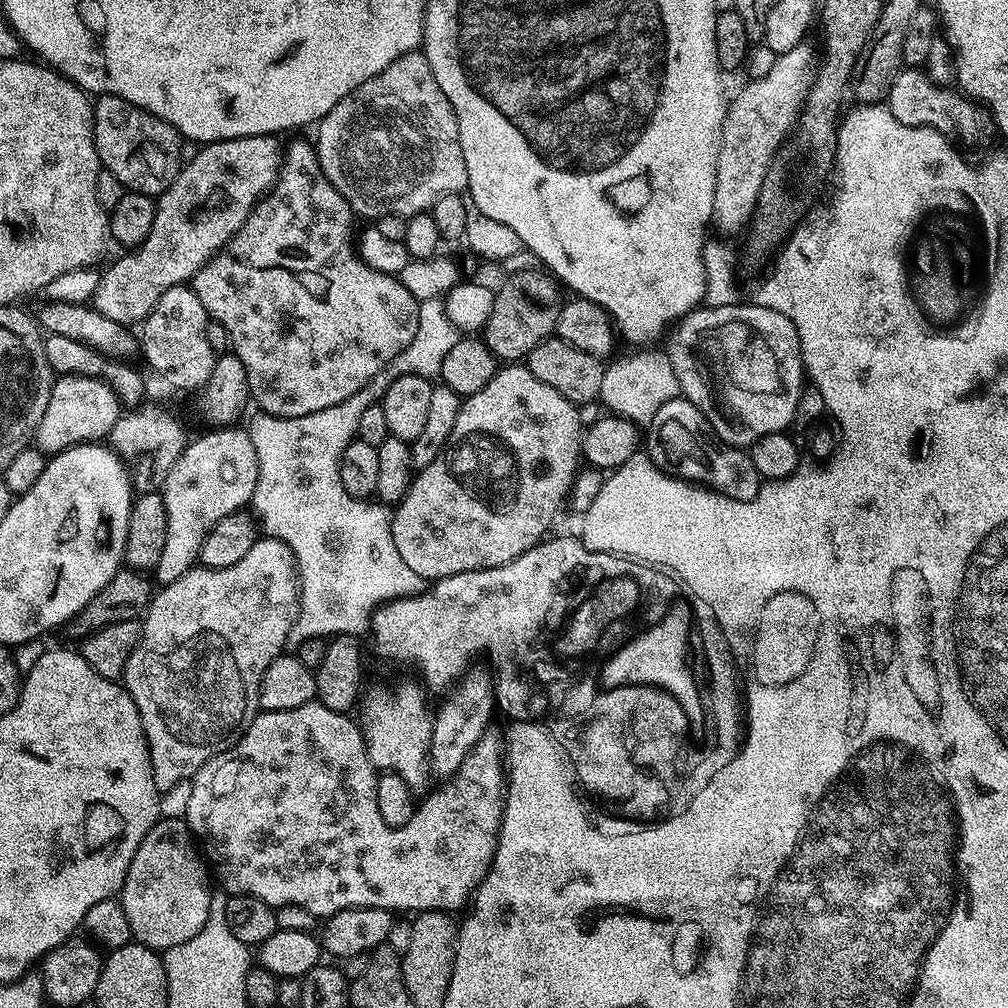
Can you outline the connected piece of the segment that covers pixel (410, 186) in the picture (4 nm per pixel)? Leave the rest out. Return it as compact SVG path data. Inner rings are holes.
M413 50L402 54L397 60L390 62L390 66L386 66L386 70L382 70L382 74L362 82L362 86L358 86L345 100L338 102L324 115L323 120L319 121L319 128L320 137L314 140L314 147L316 157L320 159L320 169L326 174L329 182L344 195L346 202L357 217L369 216L369 218L375 218L391 214L407 218L416 215L418 212L429 211L434 201L442 194L463 193L467 189L468 175L466 174L466 162L460 145L456 115L450 106L450 98L446 98L446 94L442 94L442 86L438 86L438 78L434 78L434 70L430 70L430 62L424 56L423 51Z

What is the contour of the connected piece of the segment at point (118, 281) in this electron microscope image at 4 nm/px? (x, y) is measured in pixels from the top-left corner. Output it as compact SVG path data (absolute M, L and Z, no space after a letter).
M275 135L270 136L243 136L237 140L215 140L213 144L205 144L199 149L197 157L193 161L185 163L181 167L179 174L174 178L174 182L166 189L162 195L156 200L156 213L154 214L154 226L150 226L150 234L145 238L143 244L139 245L138 250L132 250L129 256L124 256L121 260L116 260L108 269L102 272L100 281L97 284L97 288L94 290L90 299L91 307L95 308L97 312L101 312L106 318L110 318L114 322L119 324L126 324L129 326L139 325L147 316L152 313L152 307L158 302L158 298L162 298L162 294L166 294L166 290L170 290L174 286L184 284L191 281L195 276L198 269L203 266L204 261L209 256L213 255L217 250L223 249L231 240L233 234L236 233L244 224L249 213L252 212L253 205L269 191L272 184L275 183L278 175L278 161L281 159L282 150L280 145L278 146L277 137Z

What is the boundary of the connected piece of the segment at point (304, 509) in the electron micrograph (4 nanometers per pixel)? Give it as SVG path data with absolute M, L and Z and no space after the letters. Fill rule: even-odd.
M439 299L421 300L420 309L418 310L418 330L414 334L414 339L411 340L410 346L406 346L406 350L402 350L402 354L398 354L391 360L386 367L378 370L378 374L374 374L374 378L370 378L370 382L366 382L366 386L362 386L362 390L358 390L358 394L350 394L350 398L346 398L342 402L338 402L328 409L318 410L316 413L308 413L302 417L290 417L288 419L280 419L277 416L270 416L265 414L257 414L249 424L246 424L246 431L250 442L254 442L254 454L258 454L258 482L256 489L250 501L251 507L259 516L264 528L269 537L281 540L286 546L290 546L290 550L296 559L296 566L298 569L298 579L300 581L300 617L294 622L294 626L290 626L290 634L288 635L287 647L295 650L299 648L302 642L306 642L306 638L314 638L315 636L323 636L331 638L337 636L354 636L357 638L363 637L363 632L367 633L370 628L370 621L372 613L382 604L388 603L390 600L403 600L407 596L419 596L421 592L425 591L426 582L418 574L414 574L414 570L410 570L410 566L406 566L406 561L403 560L402 554L398 554L398 546L394 546L394 538L392 537L392 518L389 509L379 502L369 502L364 498L357 498L350 495L342 486L340 481L340 459L346 450L346 446L351 440L356 439L356 431L358 430L358 417L362 414L362 410L366 410L366 406L371 404L380 404L384 399L386 390L390 386L390 382L394 382L403 376L426 376L429 378L439 377L442 370L442 362L446 358L446 354L450 354L450 350L456 345L458 339L458 329L452 325L450 320L446 318L444 313L444 305ZM332 532L336 535L336 552L332 552Z

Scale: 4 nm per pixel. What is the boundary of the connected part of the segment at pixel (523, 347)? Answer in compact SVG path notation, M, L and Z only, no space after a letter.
M540 268L522 270L503 277L504 285L495 289L494 310L484 323L482 339L488 349L504 362L520 362L534 346L549 339L557 331L562 288L547 271Z

